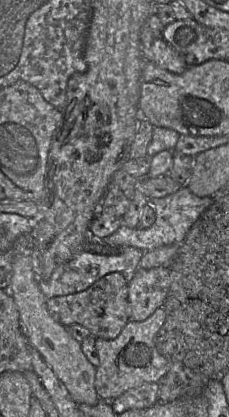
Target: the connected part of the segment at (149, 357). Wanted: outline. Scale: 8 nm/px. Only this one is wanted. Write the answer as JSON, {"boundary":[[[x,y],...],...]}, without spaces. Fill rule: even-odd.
{"boundary":[[[158,308],[146,320],[129,320],[113,340],[96,338],[95,347],[100,364],[96,367],[95,389],[100,399],[112,401],[124,392],[144,383],[159,382],[170,368],[168,360],[156,349],[155,337],[163,326],[166,314]]]}

